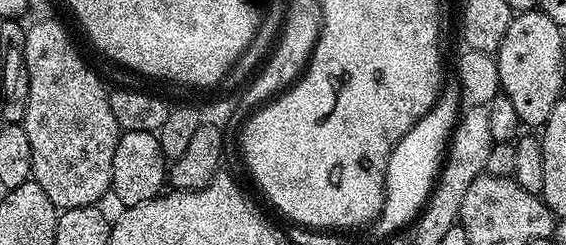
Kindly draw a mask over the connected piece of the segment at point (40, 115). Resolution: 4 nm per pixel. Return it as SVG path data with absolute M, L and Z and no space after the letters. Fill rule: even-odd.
M52 18L36 19L31 25L32 28L26 29L27 37L22 44L23 61L27 67L29 74L29 106L25 106L25 118L22 126L25 130L25 135L29 138L30 153L32 154L32 166L30 179L37 186L41 186L41 190L45 190L45 195L49 197L49 202L53 202L56 209L62 210L65 208L90 208L100 203L99 199L103 195L108 195L111 192L111 179L113 178L113 154L117 154L117 142L121 135L121 129L117 118L113 118L113 106L109 106L109 98L111 92L108 85L98 71L94 72L89 65L83 61L81 53L75 49L75 44L71 41L71 36Z

